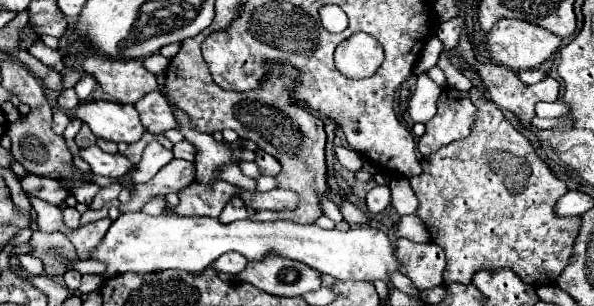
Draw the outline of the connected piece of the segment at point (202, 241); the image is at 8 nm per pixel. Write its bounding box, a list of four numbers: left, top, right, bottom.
[93,212,399,280]

